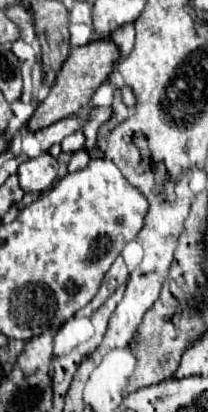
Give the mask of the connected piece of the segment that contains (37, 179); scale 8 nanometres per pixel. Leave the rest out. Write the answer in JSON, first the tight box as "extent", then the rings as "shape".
{"extent":[17,152,59,194],"shape":[[[43,152],[39,158],[23,162],[17,170],[23,192],[41,194],[47,188],[51,188],[57,178],[57,168],[59,168],[57,160],[47,152]]]}

